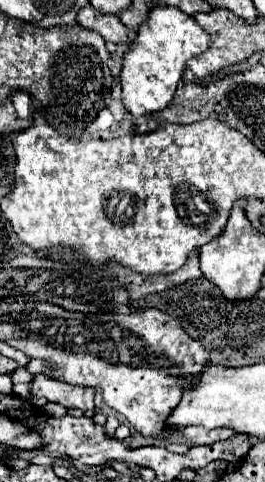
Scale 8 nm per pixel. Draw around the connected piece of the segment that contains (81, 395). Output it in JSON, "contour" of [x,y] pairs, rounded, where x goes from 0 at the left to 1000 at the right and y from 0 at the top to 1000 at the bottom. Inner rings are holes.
{"contour":[[[136,778],[113,790],[113,815],[121,824],[166,824],[196,836],[226,836],[249,849],[355,849],[355,811],[340,811],[332,803],[219,795],[204,786],[174,786],[166,778]]]}

